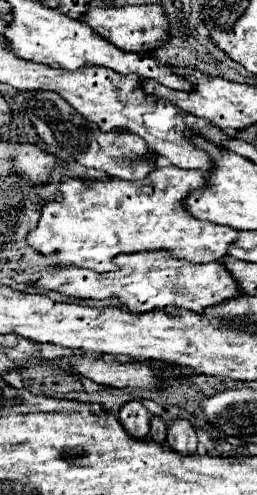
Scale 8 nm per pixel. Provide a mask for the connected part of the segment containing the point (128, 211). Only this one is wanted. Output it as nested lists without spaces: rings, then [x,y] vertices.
[[[155,167],[145,179],[139,181],[123,181],[123,179],[103,179],[103,181],[85,181],[73,177],[61,177],[57,183],[61,197],[45,201],[41,207],[39,223],[27,235],[27,245],[45,257],[53,257],[57,265],[75,265],[91,271],[113,271],[115,265],[111,259],[119,253],[137,253],[137,251],[167,251],[177,259],[185,259],[189,263],[211,263],[219,257],[227,255],[227,245],[237,237],[237,231],[231,227],[199,221],[191,217],[183,207],[181,199],[187,197],[191,189],[199,189],[203,185],[203,173],[195,169],[179,169],[179,167]]]

